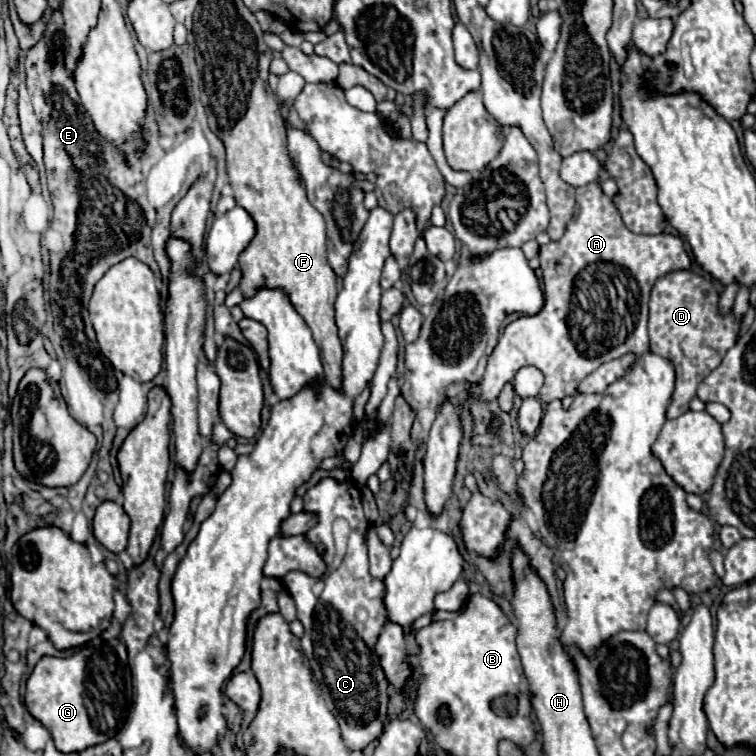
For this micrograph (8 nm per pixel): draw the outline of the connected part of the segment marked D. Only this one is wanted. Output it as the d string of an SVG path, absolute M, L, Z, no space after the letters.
M680 270L660 278L650 296L650 346L652 352L670 360L676 368L676 388L666 408L666 418L678 418L690 410L690 400L696 396L698 384L722 362L724 348L730 348L738 340L740 324L734 320L734 312L722 314L718 310L720 294L712 280Z

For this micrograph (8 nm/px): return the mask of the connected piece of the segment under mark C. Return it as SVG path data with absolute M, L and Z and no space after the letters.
M334 478L320 480L304 494L304 510L318 514L318 524L308 530L306 538L316 544L320 552L326 550L326 562L334 558L332 522L336 518L346 518L352 526L348 550L342 558L342 564L322 578L324 590L318 596L312 590L316 578L310 578L308 574L298 570L284 576L284 588L296 602L298 620L304 624L302 650L308 656L316 682L320 684L326 706L340 724L344 744L350 750L364 750L384 730L388 706L388 680L374 652L374 644L386 622L386 608L382 600L384 584L378 578L372 578L368 572L366 532L370 528L370 522L362 512L360 490L356 488L356 484L338 482Z

